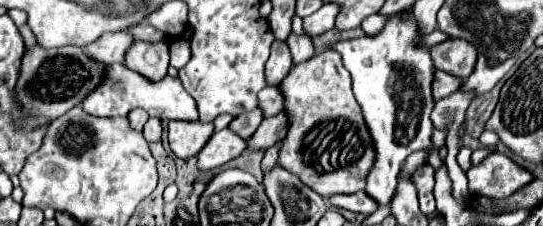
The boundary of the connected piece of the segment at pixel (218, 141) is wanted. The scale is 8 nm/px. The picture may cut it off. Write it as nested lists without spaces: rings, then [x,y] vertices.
[[[225,128],[221,132],[215,132],[209,144],[205,144],[205,148],[197,154],[197,166],[201,170],[219,168],[229,160],[241,156],[245,148],[247,148],[247,142],[241,136],[237,136],[233,130]]]

